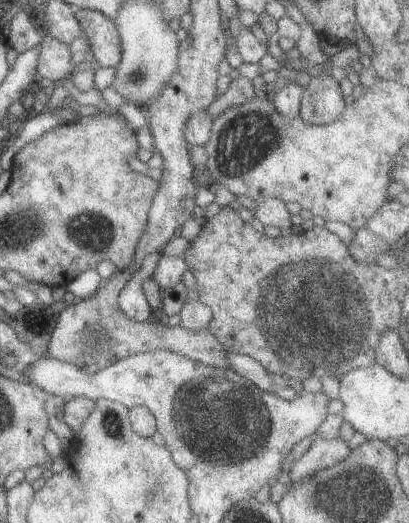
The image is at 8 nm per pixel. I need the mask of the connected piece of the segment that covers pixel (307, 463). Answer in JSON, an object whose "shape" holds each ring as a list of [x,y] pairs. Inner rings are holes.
{"shape":[[[337,436],[333,439],[309,440],[308,449],[298,458],[292,460],[287,474],[289,482],[300,482],[320,470],[342,462],[348,456],[348,443]]]}

